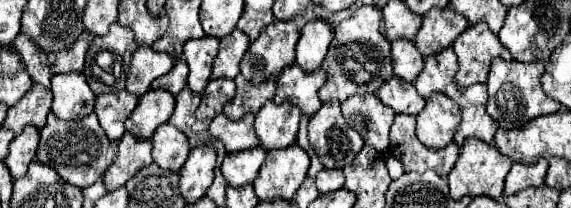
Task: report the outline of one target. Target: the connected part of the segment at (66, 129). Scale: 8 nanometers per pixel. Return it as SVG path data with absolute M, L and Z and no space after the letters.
M49 113L47 125L41 129L37 159L41 163L53 167L63 177L63 181L67 181L79 189L85 189L103 177L105 169L109 165L113 165L115 157L117 157L117 143L107 139L95 113L91 113L85 119L79 119L79 123L61 121L53 113Z

